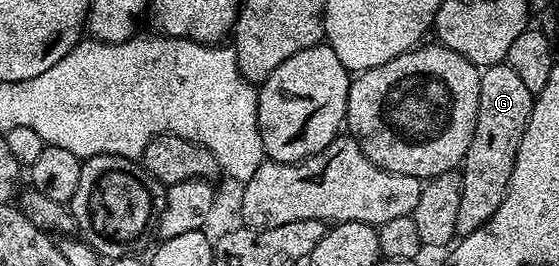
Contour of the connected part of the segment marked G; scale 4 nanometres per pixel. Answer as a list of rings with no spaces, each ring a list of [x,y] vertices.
[[[505,64],[485,67],[481,71],[480,104],[476,116],[476,132],[472,132],[472,144],[468,144],[466,159],[462,161],[460,173],[462,175],[462,191],[460,192],[460,212],[456,215],[456,235],[467,238],[476,228],[480,228],[504,204],[504,196],[508,192],[508,184],[512,180],[512,168],[516,164],[516,156],[520,148],[520,140],[524,136],[524,128],[530,119],[534,107],[535,95],[528,92],[528,88],[520,81],[520,76],[512,72],[512,68]]]

